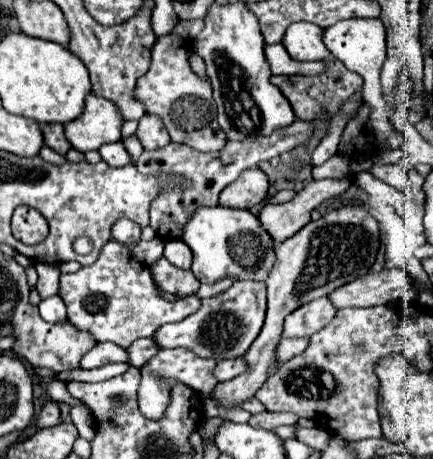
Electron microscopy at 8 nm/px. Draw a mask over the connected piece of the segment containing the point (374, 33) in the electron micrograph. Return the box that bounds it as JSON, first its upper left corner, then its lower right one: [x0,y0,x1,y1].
[323,18,387,108]

